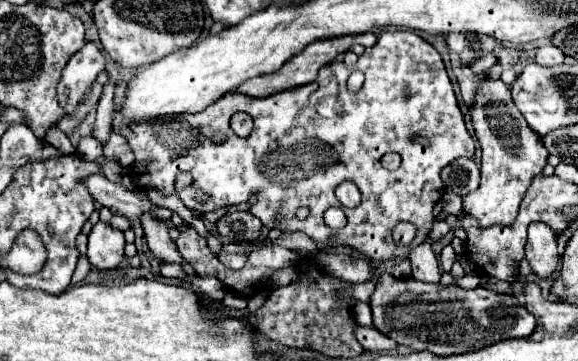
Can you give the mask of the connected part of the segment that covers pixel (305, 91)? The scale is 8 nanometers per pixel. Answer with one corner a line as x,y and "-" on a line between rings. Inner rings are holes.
382,30
378,42
364,50
354,68
348,68
344,62
329,63
319,70
316,82
266,98
226,94
200,114
164,116
144,124
124,124
116,116
112,128
126,136
136,156
132,173
148,178
156,192
166,196
176,194
174,178
180,168
194,173
194,186
186,192
178,192
188,208
214,212
248,202
250,192
256,190
258,202
250,206
250,214
260,218
268,228
306,232
318,246
332,246
334,232
324,224
322,214
326,208
338,206
344,210
348,224
338,232
336,244
354,248
378,262
406,258
410,254
410,246
398,248
392,240
392,228
398,222
416,226
414,246
426,240
434,222
434,204
444,192
440,170
460,156
474,156
474,140
464,126
438,50
414,32
402,30
-
352,70
360,70
366,76
364,86
354,94
346,90
346,80
-
238,110
248,112
254,120
248,138
238,138
230,130
230,116
-
214,132
224,132
226,142
214,144
-
412,134
422,136
426,144
412,144
-
192,148
196,150
194,154
190,154
-
178,152
186,152
186,156
176,158
-
386,152
398,152
402,156
398,170
382,168
380,158
-
344,180
352,180
362,192
360,206
346,208
336,200
334,188
-
200,190
210,194
208,202
194,198
-
300,206
310,208
306,220
296,218
-
278,210
286,216
282,224
272,220

